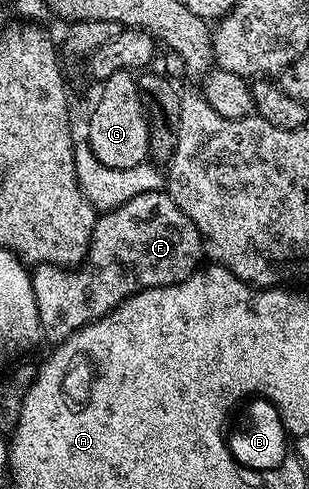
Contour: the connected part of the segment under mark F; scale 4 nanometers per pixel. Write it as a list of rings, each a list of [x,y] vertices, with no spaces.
[[[166,191],[139,194],[120,208],[104,211],[96,219],[87,259],[82,264],[74,270],[41,264],[31,272],[42,339],[51,340],[52,345],[62,344],[74,332],[109,315],[138,292],[189,278],[204,256],[197,226]]]

